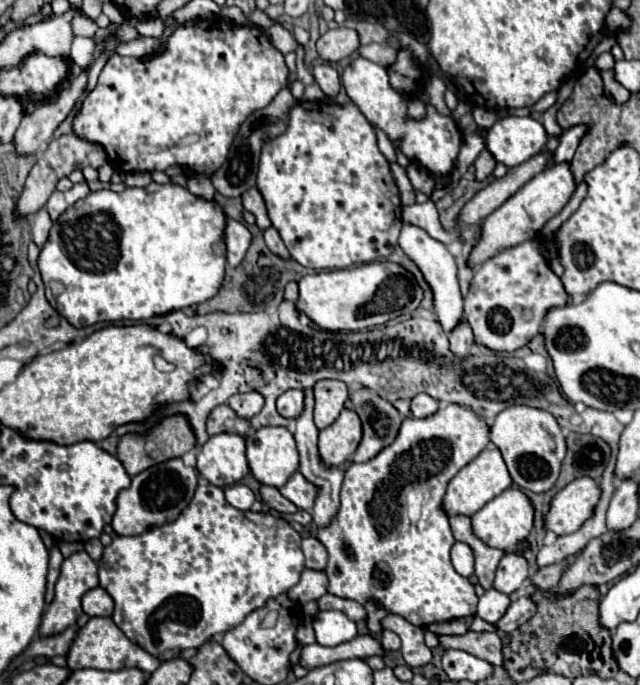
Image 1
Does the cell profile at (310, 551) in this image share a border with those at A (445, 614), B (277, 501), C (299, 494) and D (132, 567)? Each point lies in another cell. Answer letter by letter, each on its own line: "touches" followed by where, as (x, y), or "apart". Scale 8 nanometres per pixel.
A: touches (324, 546)
B: apart
C: apart
D: touches (302, 551)

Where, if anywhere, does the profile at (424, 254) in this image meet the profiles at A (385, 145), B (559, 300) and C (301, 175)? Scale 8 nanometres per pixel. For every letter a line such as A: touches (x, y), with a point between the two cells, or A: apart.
A: apart
B: touches (463, 308)
C: touches (399, 234)

